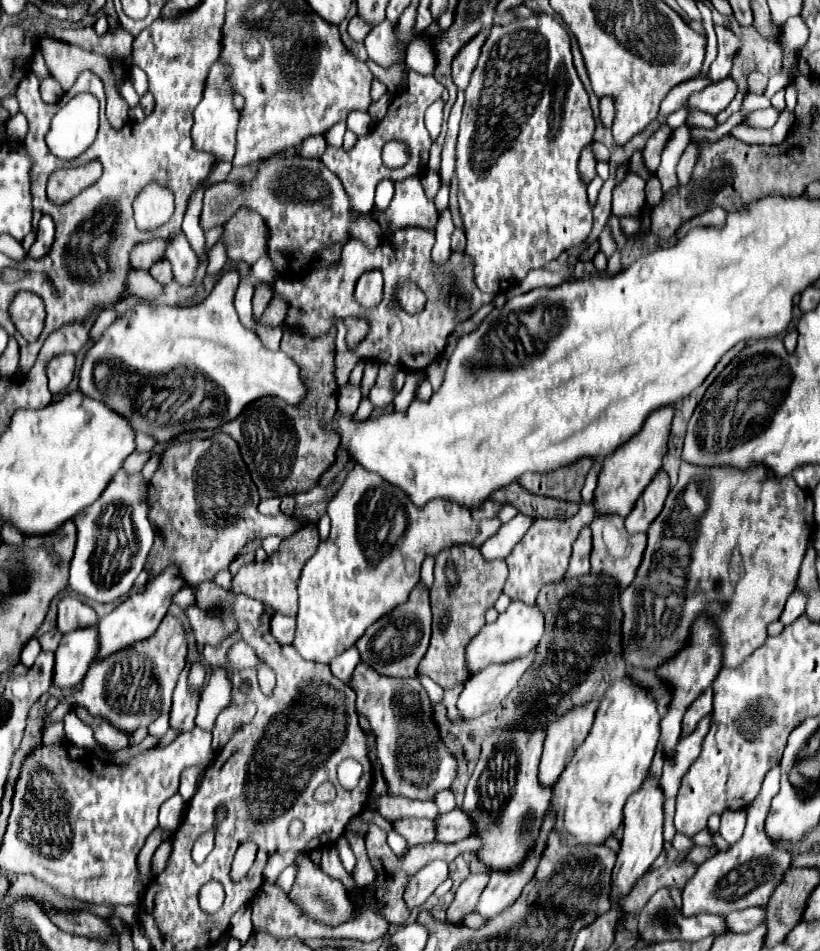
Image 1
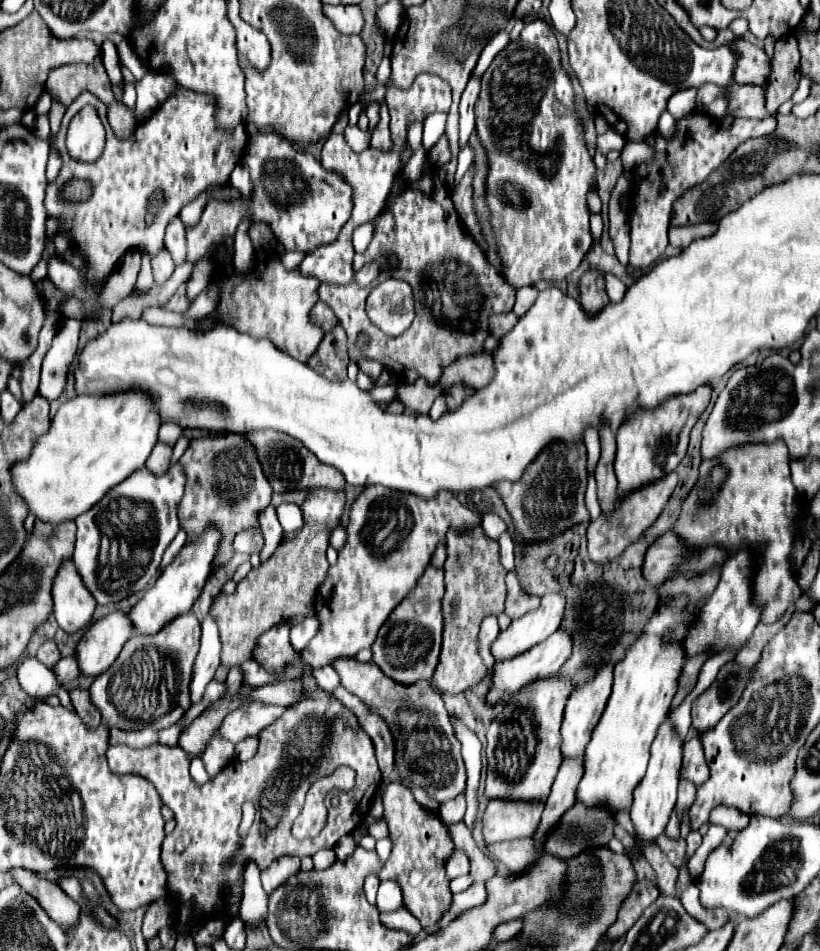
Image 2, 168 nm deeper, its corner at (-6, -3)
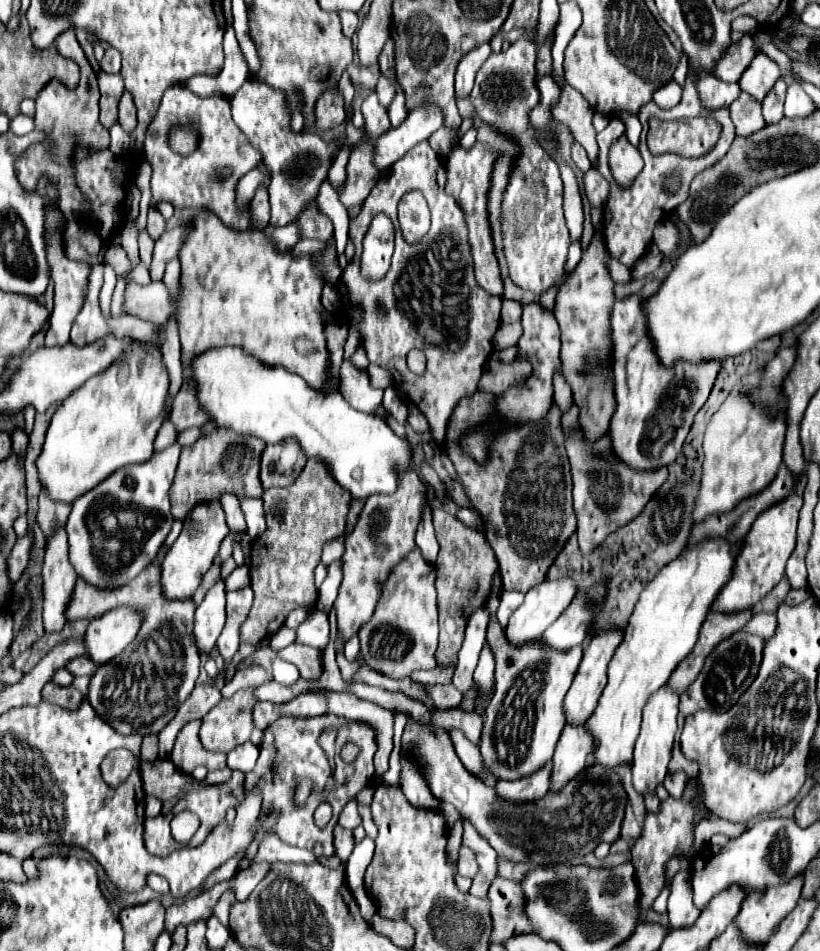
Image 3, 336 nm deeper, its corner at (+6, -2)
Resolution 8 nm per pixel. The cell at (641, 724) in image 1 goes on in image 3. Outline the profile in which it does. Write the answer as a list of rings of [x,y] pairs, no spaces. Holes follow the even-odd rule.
[[[722,537],[704,539],[702,543],[686,547],[674,561],[666,563],[650,585],[644,587],[624,629],[624,641],[610,661],[608,685],[596,711],[588,719],[588,729],[598,739],[594,763],[602,763],[608,769],[630,763],[646,699],[658,691],[674,667],[690,655],[714,599],[732,577],[740,547],[742,543],[734,547]]]

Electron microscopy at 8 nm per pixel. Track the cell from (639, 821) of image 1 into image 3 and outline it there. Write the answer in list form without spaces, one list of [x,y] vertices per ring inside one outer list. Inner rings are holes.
[[[662,685],[658,693],[654,693],[642,713],[642,729],[636,739],[634,763],[632,763],[632,781],[640,795],[654,793],[656,787],[664,781],[668,771],[668,761],[672,753],[672,743],[676,735],[676,715],[678,715],[678,693],[670,691],[670,687]]]

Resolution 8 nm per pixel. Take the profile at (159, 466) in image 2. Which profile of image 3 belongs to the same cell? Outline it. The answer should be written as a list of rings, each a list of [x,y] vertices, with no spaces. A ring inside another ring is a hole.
[[[166,421],[164,427],[172,427],[172,431],[168,431],[168,429],[160,429],[160,431],[158,431],[158,437],[156,437],[156,441],[154,441],[154,449],[156,449],[156,451],[168,447],[168,445],[174,443],[176,437],[178,437],[178,431],[174,429],[174,425],[172,425],[170,421]]]

